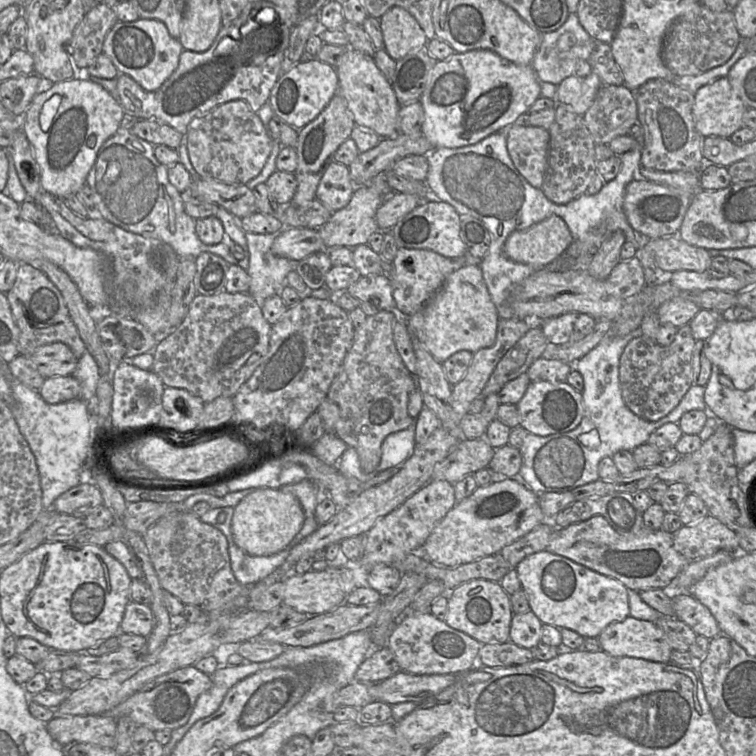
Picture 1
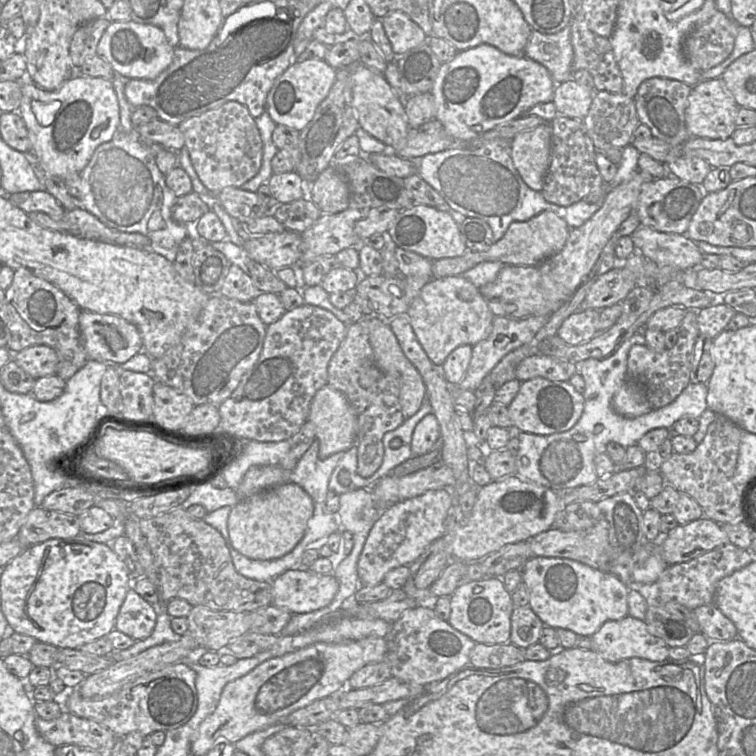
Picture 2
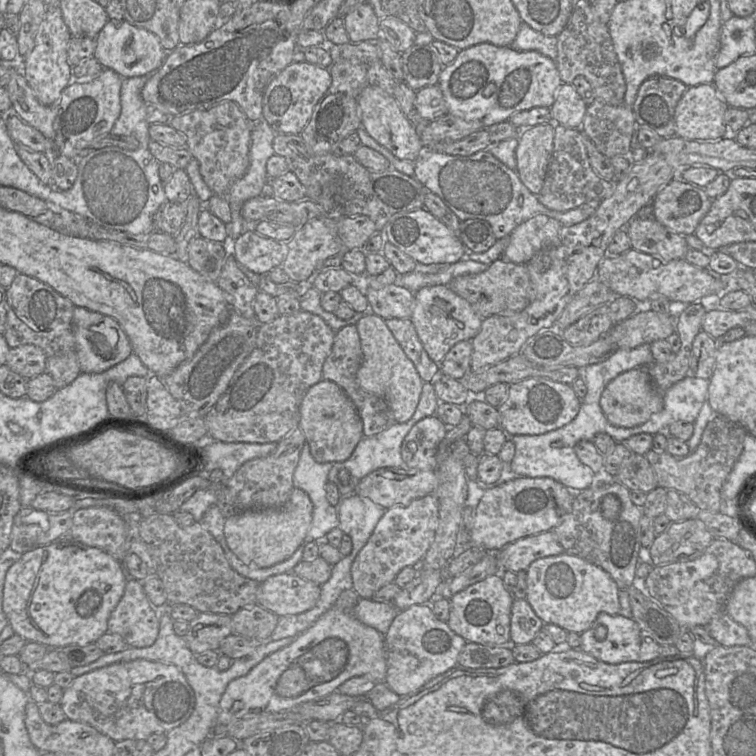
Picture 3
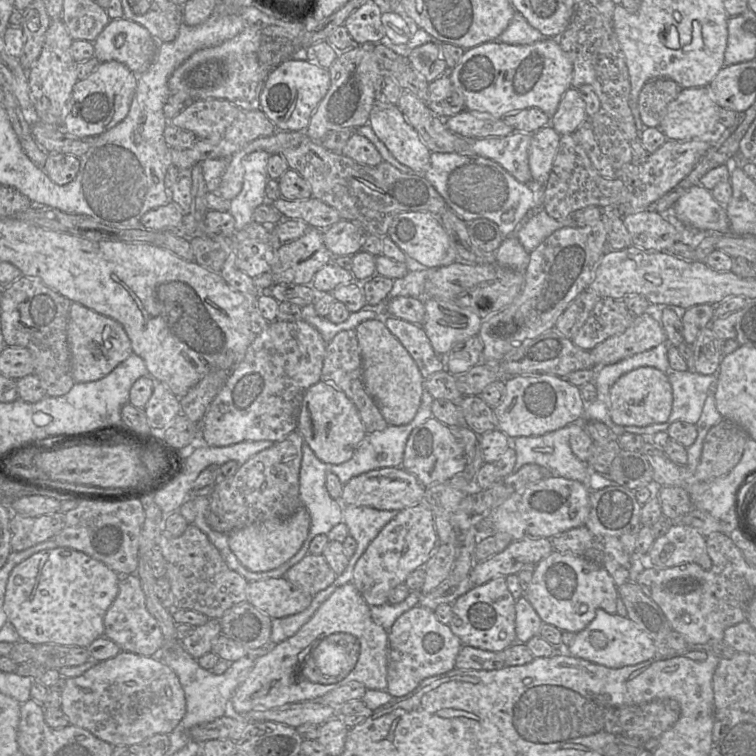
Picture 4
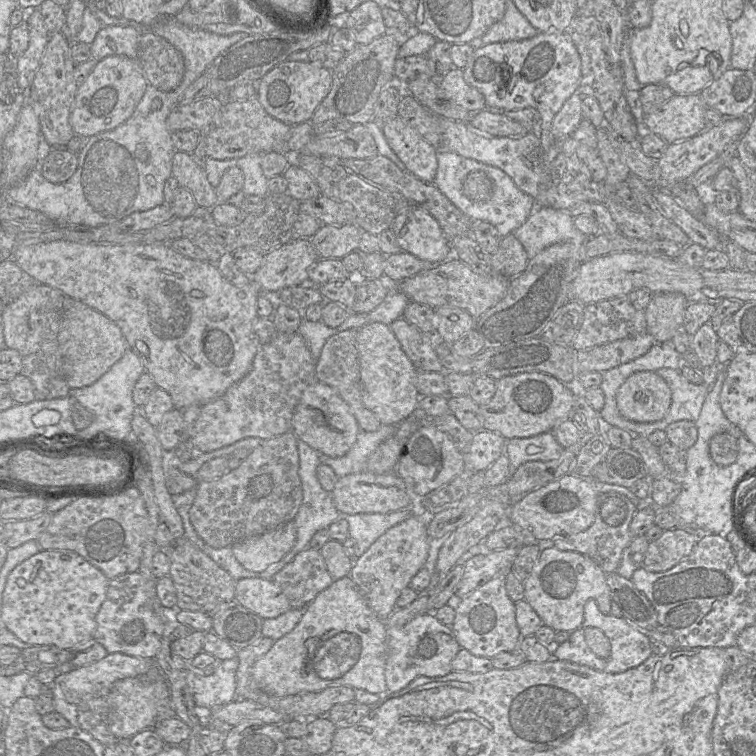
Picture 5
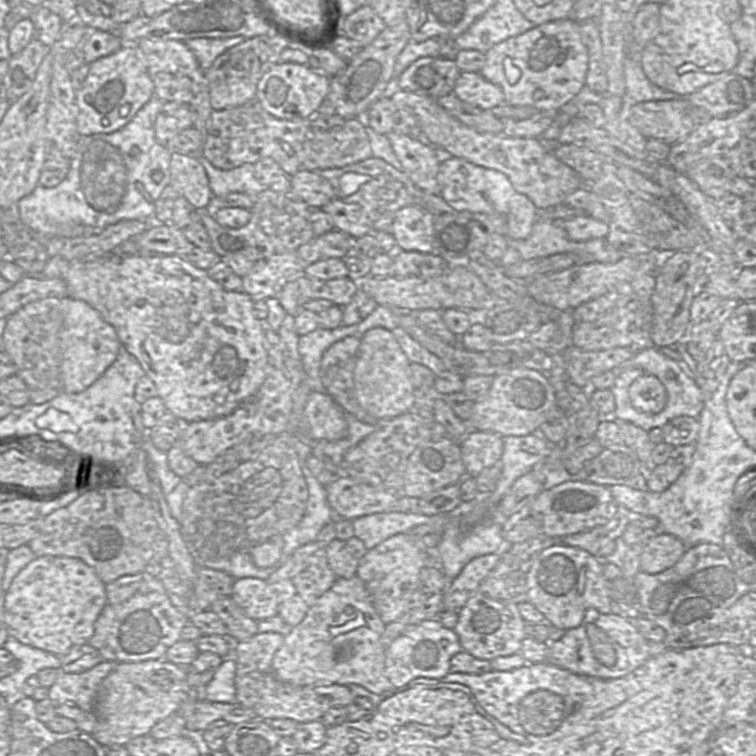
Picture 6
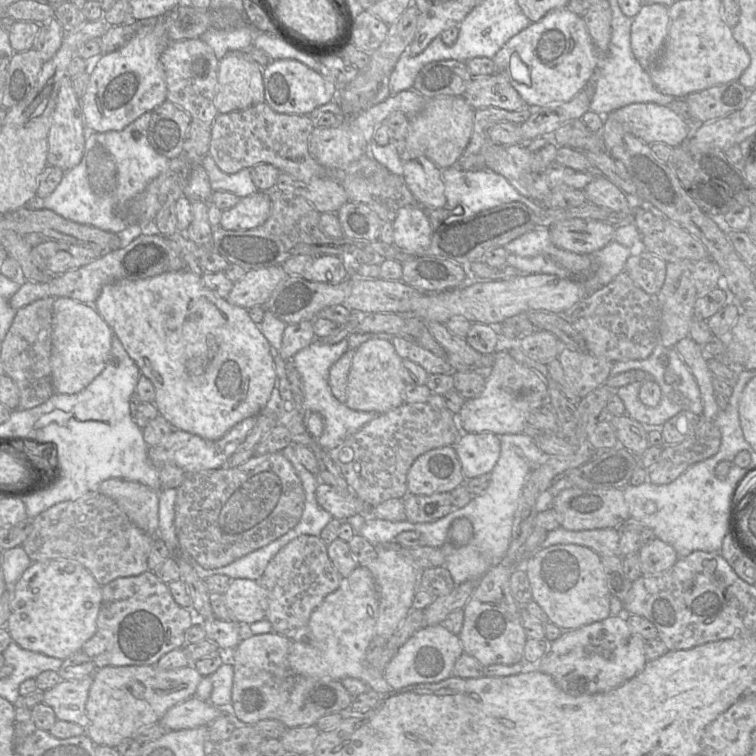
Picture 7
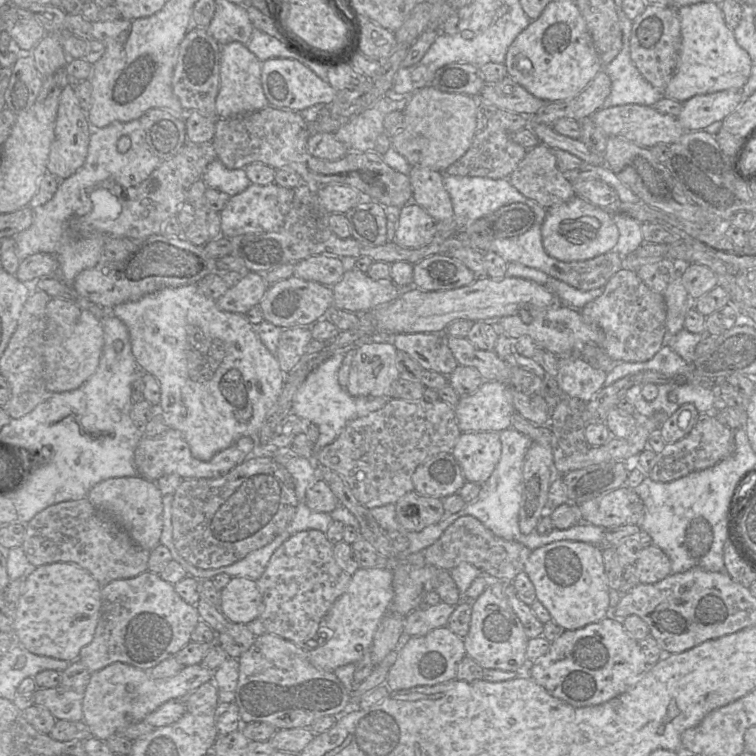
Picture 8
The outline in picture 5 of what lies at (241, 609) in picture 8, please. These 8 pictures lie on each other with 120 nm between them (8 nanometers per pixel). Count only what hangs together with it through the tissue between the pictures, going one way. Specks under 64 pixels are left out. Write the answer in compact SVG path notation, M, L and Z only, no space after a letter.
M273 579L237 580L234 599L262 619L276 618L291 609L288 598Z

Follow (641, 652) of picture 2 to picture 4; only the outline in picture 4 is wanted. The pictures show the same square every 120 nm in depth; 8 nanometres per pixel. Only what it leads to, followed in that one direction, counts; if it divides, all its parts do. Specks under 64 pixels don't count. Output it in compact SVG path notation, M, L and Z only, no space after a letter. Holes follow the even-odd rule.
M599 608L596 610L595 618L575 635L573 643L564 648L573 657L582 658L590 662L606 666L608 668L621 668L635 665L652 659L656 655L654 641L628 617L618 614L609 614ZM594 630L602 631L607 637L607 645L602 649L595 648L590 642L590 633Z

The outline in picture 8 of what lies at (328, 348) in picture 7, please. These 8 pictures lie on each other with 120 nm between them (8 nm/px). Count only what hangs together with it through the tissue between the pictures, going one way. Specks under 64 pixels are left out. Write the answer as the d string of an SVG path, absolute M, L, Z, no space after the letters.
M336 353L315 368L298 388L293 398L292 413L306 423L313 423L319 428L319 437L312 446L312 456L307 458L317 469L319 469L319 464L316 454L331 444L350 421L380 410L388 402L388 398L383 396L352 396L341 387L338 381L338 372L344 355L344 353Z

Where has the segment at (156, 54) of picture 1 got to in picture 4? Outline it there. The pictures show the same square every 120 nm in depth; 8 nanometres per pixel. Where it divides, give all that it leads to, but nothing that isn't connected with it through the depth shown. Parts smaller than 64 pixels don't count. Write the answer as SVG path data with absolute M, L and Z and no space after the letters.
M122 17L110 20L93 44L100 63L116 60L141 75L151 66L159 43L145 27Z

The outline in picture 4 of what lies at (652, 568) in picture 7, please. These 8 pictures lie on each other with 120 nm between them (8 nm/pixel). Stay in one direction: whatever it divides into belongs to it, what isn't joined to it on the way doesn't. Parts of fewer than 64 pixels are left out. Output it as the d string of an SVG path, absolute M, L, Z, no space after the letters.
M672 525L649 549L644 568L670 568L686 563L696 563L703 569L712 567L706 537L693 527Z

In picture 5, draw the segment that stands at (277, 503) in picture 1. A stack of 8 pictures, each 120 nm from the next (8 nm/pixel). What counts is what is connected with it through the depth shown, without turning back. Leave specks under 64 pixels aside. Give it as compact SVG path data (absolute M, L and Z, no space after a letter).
M292 520L261 535L243 539L231 548L245 569L262 572L281 560L291 550L295 540L296 527Z

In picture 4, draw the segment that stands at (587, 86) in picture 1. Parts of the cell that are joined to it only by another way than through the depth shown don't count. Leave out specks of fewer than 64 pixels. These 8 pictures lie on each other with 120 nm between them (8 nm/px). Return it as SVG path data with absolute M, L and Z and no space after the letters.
M571 86L562 96L550 125L560 135L573 134L586 120L586 104L578 89Z

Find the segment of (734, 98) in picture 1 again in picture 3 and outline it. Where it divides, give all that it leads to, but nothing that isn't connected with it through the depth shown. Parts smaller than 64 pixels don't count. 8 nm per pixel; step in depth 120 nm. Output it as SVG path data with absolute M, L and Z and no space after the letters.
M713 84L688 87L675 109L675 136L717 140L729 135L724 124L728 107Z

